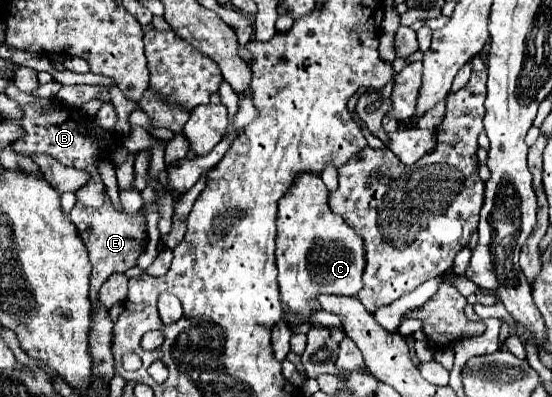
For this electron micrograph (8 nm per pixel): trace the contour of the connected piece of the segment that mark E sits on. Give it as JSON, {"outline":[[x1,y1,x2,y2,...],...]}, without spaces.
{"outline":[[107,201,103,209,83,209,83,205,75,205,73,211,69,213,71,223,77,227,81,241,85,243,92,262,91,271,91,301,95,303,99,299,99,289,101,285,113,275,113,273,123,273,131,269,137,261,137,257,143,253,143,239,145,239,145,225,141,213,137,217,129,217,125,211,113,209,113,205]]}

